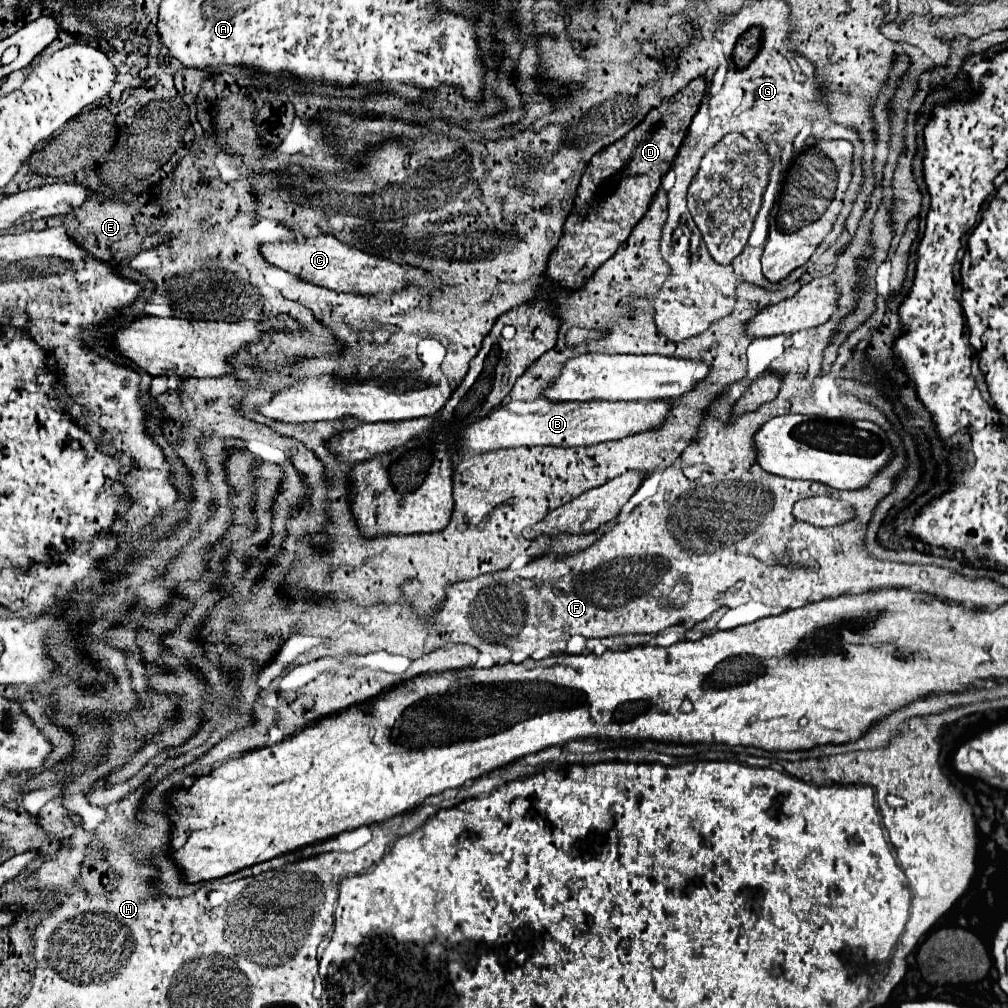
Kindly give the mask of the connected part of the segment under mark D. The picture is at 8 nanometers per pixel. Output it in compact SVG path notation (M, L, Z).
M703 78L693 80L687 88L665 100L661 108L649 112L633 132L625 134L621 140L603 148L589 160L585 176L581 178L581 188L577 190L575 208L567 218L563 238L549 258L549 278L567 288L577 288L629 238L631 230L647 214L649 204L661 186L661 178L669 172L705 90L707 84Z

